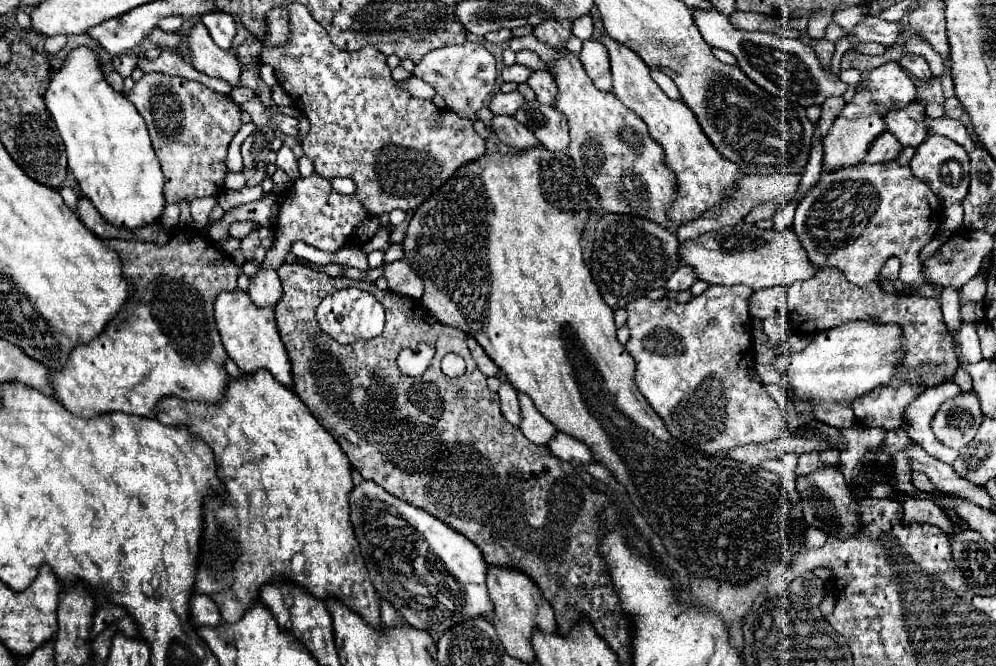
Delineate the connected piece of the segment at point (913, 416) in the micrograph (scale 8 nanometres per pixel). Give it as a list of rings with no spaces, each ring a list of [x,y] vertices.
[[[941,383],[937,387],[925,389],[923,395],[917,399],[917,403],[911,403],[903,419],[903,429],[907,431],[907,435],[915,443],[919,443],[929,455],[935,455],[949,465],[953,465],[958,452],[951,448],[948,449],[935,438],[931,429],[931,421],[933,415],[939,411],[939,407],[947,399],[953,399],[961,393],[963,393],[961,387],[951,385],[951,383]]]

